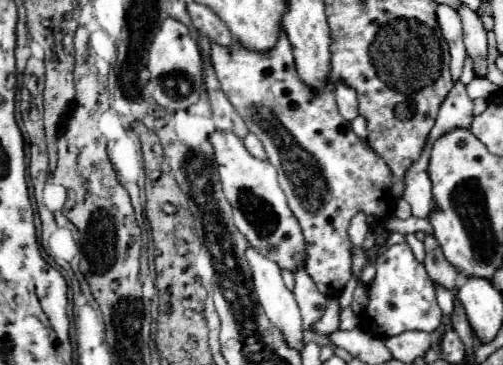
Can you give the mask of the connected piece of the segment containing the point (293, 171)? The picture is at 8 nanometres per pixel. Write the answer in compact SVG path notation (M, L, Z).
M281 33L275 49L265 55L249 51L239 43L233 43L231 47L211 43L211 63L231 105L245 119L249 131L263 141L269 163L279 173L279 185L285 191L289 207L297 217L307 241L309 259L305 271L323 295L339 295L351 277L351 241L347 235L351 217L357 211L365 211L367 221L381 223L387 219L385 215L391 215L395 207L395 199L391 195L391 173L387 163L371 147L363 145L353 133L349 121L339 115L335 105L333 83L329 83L323 93L315 93L301 83L295 71L291 43L285 33Z

